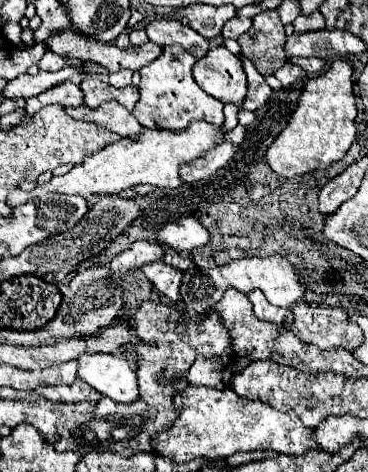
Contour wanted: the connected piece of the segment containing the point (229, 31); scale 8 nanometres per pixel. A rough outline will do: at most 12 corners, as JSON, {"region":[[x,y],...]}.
{"region":[[231,18],[221,36],[239,38],[251,28],[251,18]]}

